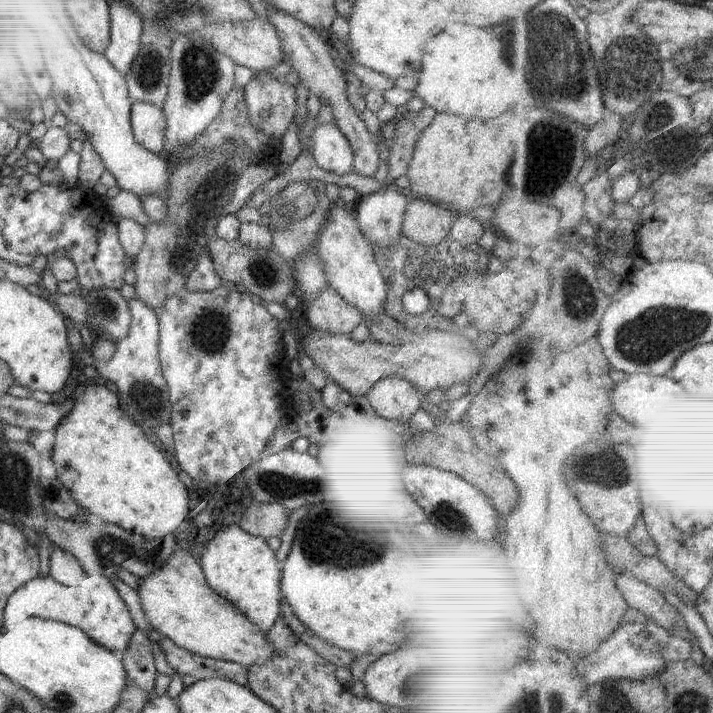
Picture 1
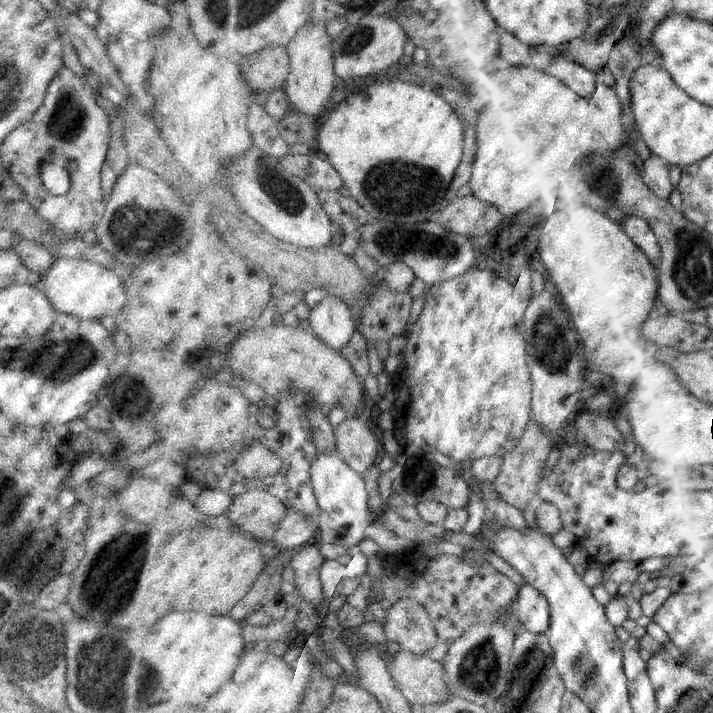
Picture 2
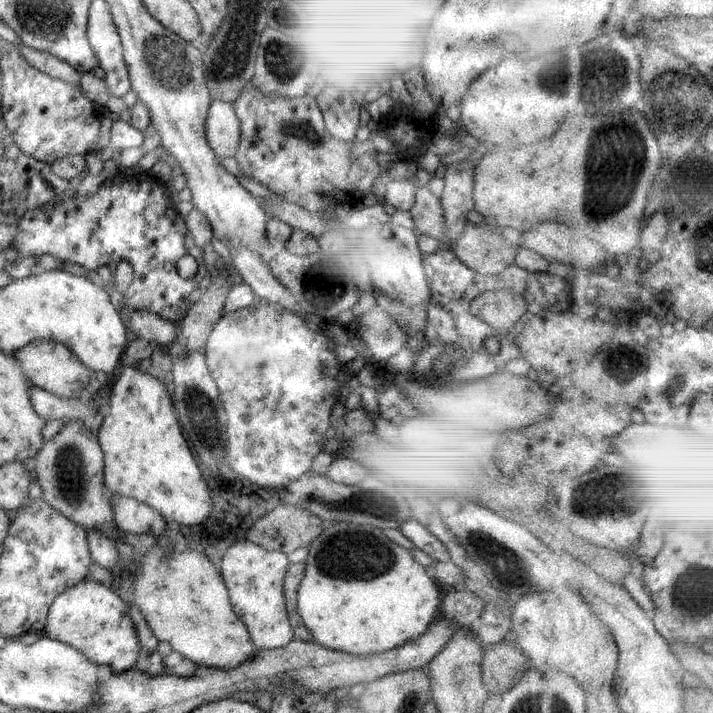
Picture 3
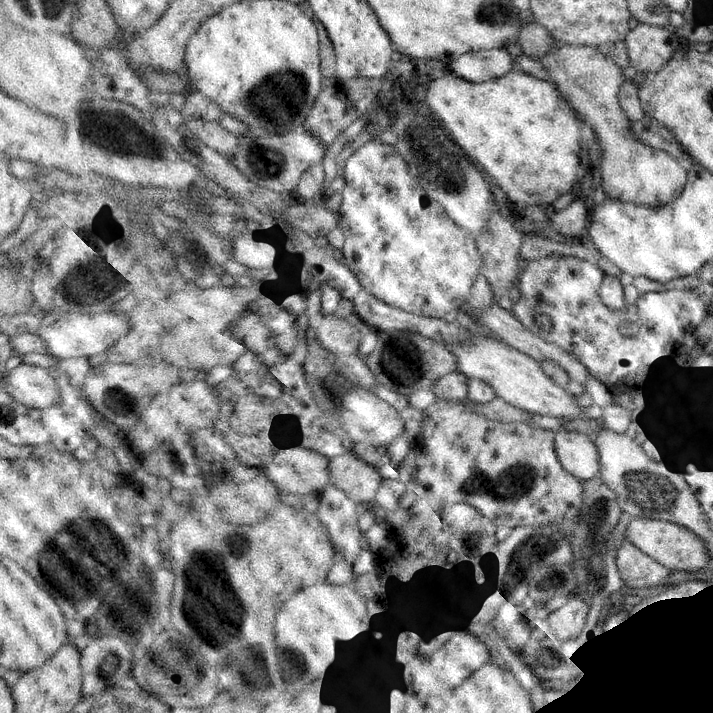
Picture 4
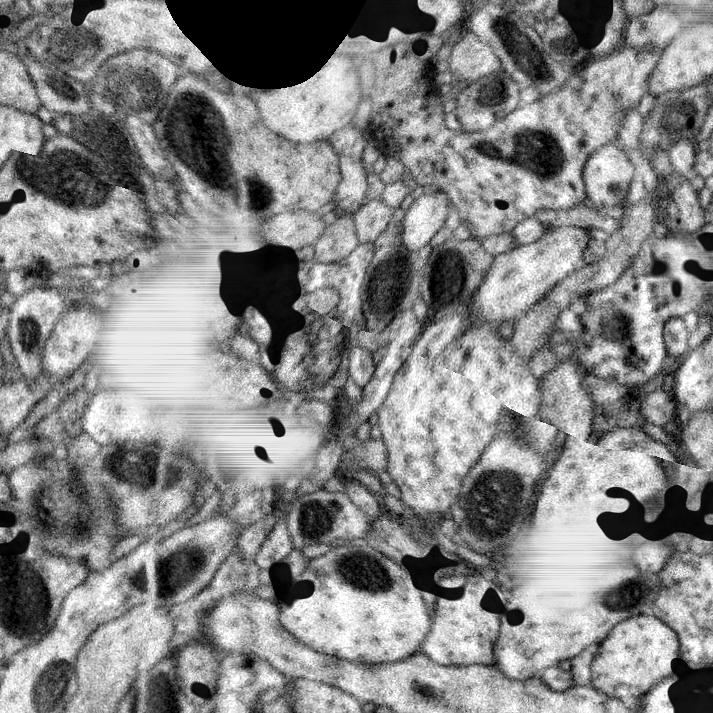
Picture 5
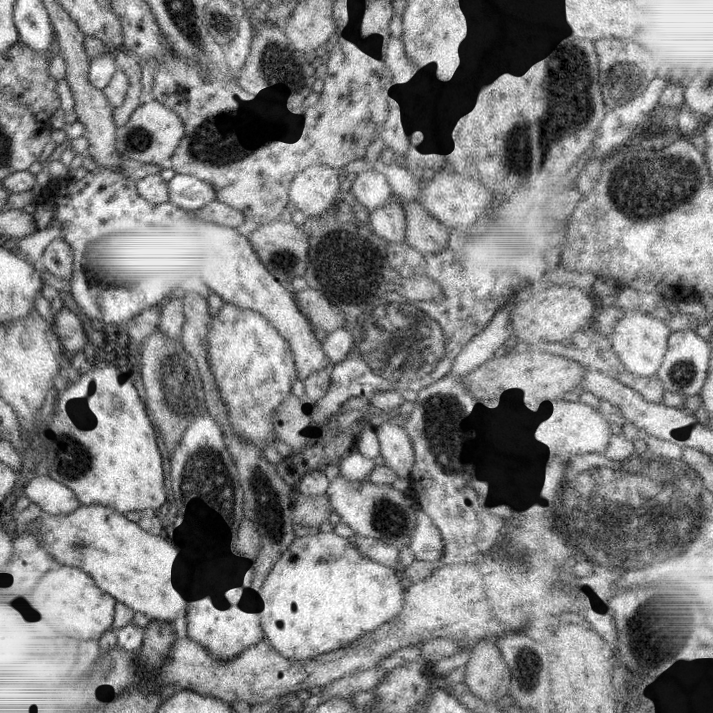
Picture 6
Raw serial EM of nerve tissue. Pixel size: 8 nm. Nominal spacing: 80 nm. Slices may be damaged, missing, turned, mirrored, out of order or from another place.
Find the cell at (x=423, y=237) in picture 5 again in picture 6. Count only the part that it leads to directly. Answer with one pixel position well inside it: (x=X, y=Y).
(x=312, y=192)

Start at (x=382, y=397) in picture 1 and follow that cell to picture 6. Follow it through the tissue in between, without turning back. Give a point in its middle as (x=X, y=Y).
(x=395, y=445)

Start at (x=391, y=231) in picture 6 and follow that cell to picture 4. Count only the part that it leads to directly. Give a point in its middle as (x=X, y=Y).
(x=357, y=478)

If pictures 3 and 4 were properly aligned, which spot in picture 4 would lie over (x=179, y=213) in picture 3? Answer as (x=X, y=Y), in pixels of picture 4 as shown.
(x=581, y=372)

